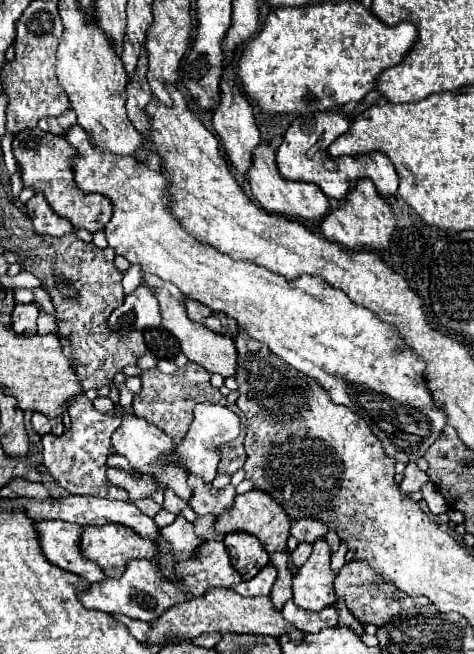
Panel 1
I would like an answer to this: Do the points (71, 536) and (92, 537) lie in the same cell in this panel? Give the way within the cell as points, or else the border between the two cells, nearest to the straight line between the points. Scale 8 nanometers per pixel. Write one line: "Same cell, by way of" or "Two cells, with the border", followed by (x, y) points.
Two cells, with the border (83, 527), (83, 534), (81, 535), (81, 553), (87, 559), (90, 559), (91, 561), (98, 563), (103, 568), (106, 578)

